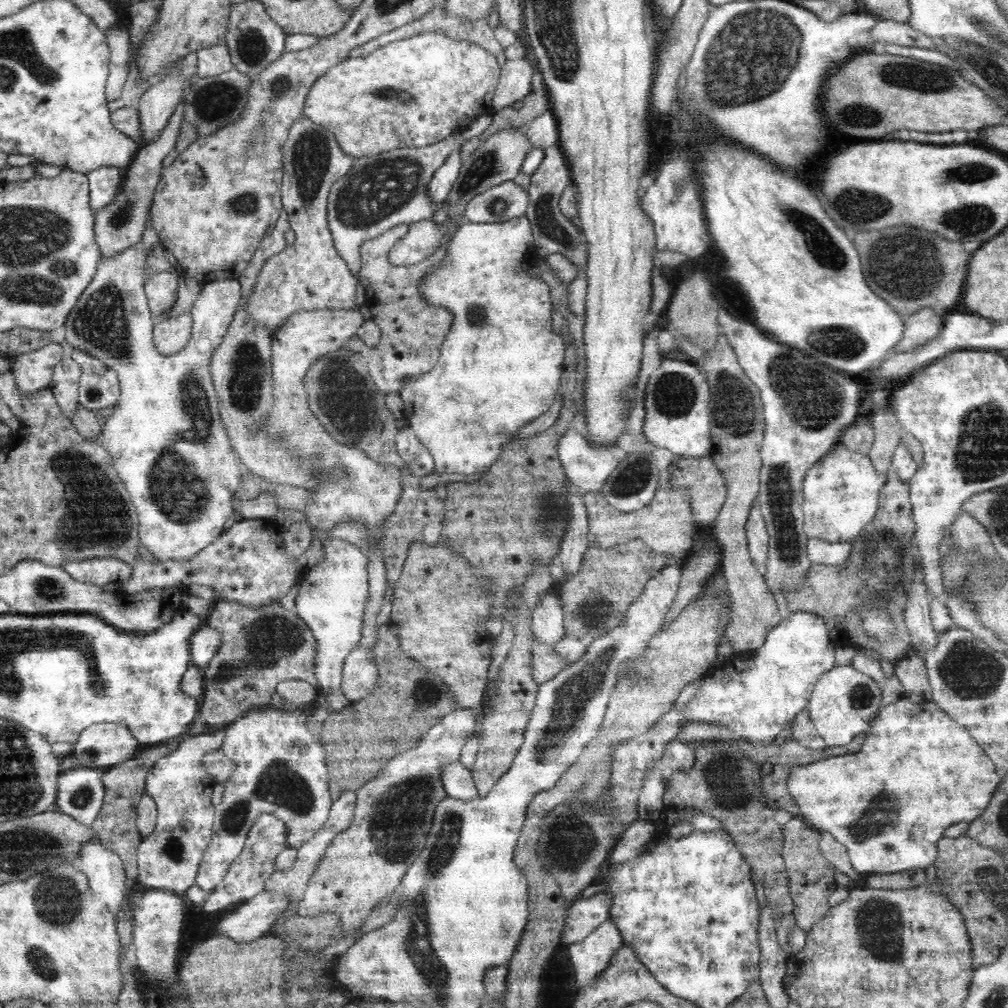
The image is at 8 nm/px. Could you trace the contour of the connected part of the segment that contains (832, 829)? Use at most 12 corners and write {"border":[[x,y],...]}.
{"border":[[905,696],[857,754],[790,768],[858,873],[934,864],[1001,782],[968,730]]}

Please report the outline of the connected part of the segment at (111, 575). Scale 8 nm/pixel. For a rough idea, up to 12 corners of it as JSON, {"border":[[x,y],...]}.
{"border":[[114,557],[64,564],[78,582],[128,582],[132,565]]}

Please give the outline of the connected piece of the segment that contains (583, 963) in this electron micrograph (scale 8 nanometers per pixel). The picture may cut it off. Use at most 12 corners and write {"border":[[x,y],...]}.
{"border":[[609,917],[566,950],[578,989],[596,980],[625,942]]}

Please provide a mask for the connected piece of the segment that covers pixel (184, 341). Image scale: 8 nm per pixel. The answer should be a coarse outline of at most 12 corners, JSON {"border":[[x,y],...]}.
{"border":[[190,313],[156,321],[157,351],[172,355],[192,337]]}

